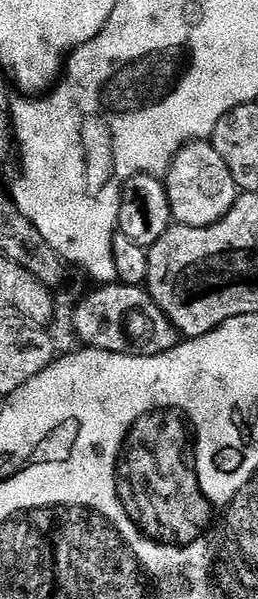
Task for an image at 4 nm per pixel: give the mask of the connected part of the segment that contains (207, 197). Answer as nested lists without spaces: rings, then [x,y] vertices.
[[[195,142],[178,151],[164,177],[166,197],[175,225],[184,228],[208,228],[230,213],[240,190],[232,182],[227,168],[220,162],[209,142]]]

